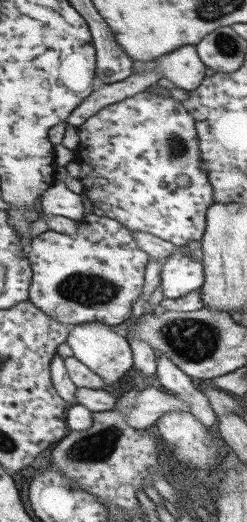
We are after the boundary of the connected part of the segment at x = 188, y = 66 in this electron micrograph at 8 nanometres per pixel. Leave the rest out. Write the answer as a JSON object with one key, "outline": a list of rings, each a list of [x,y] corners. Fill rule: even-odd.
{"outline":[[[184,45],[176,51],[170,51],[152,64],[152,68],[157,70],[162,78],[170,80],[176,88],[185,91],[194,90],[205,77],[205,67],[198,59],[195,45]]]}

